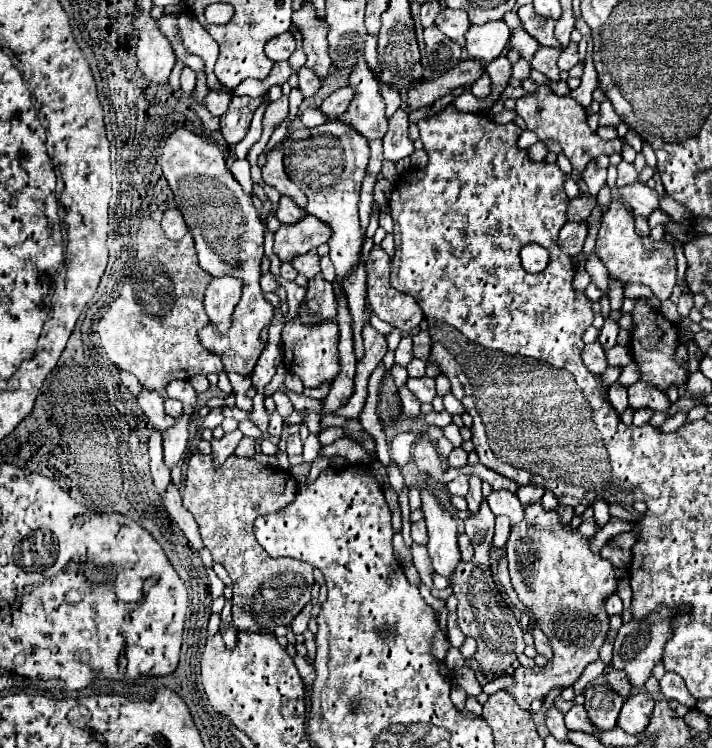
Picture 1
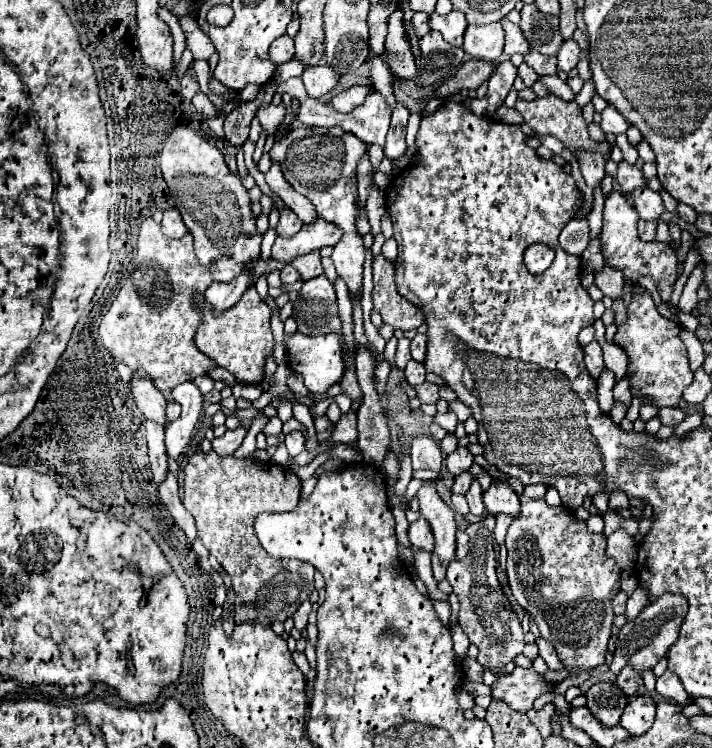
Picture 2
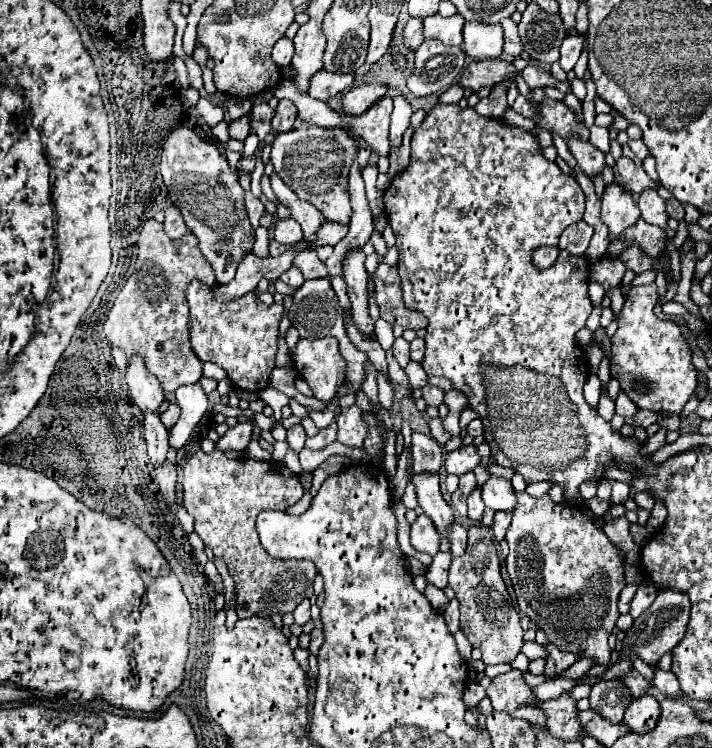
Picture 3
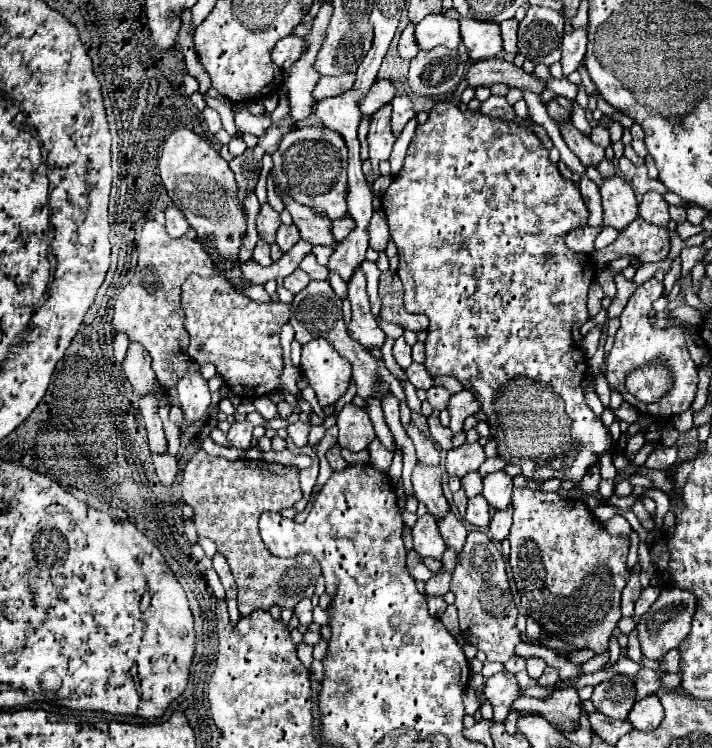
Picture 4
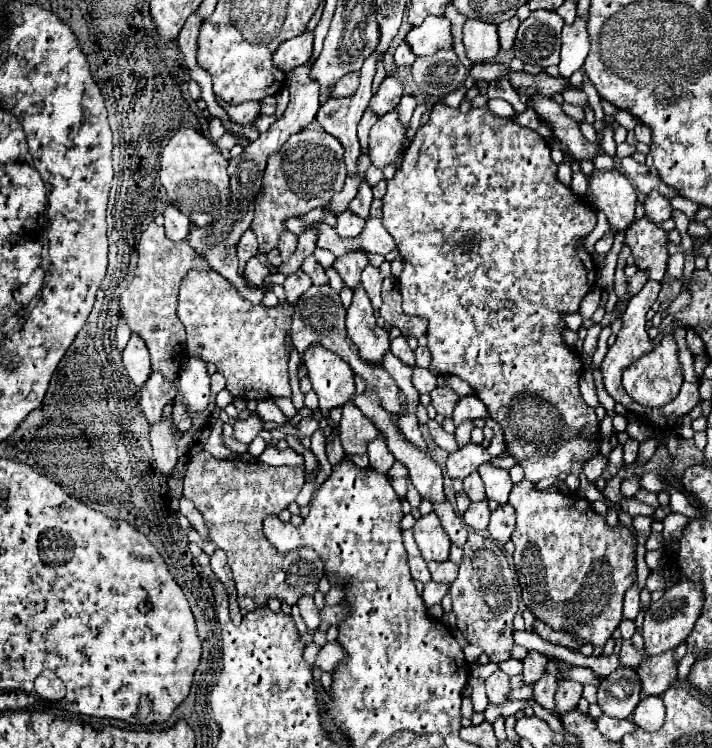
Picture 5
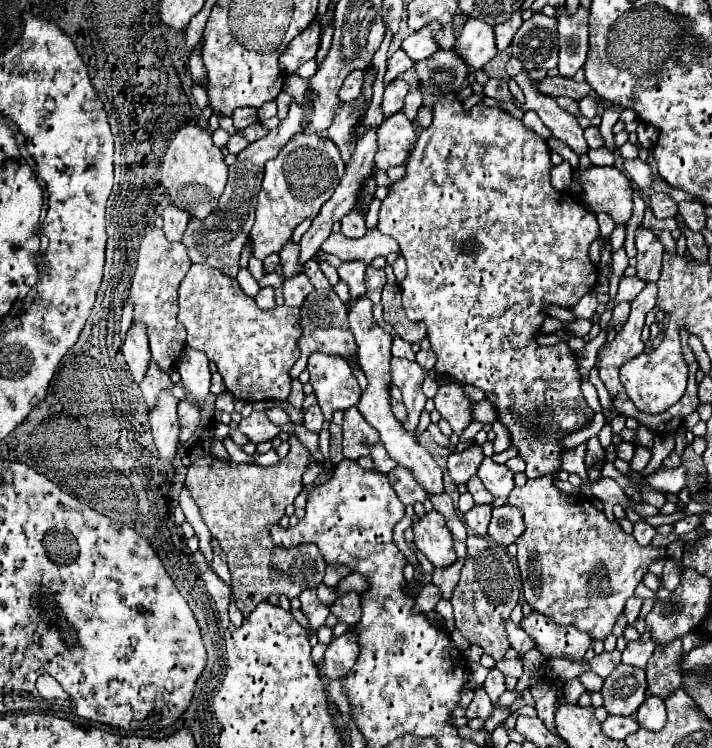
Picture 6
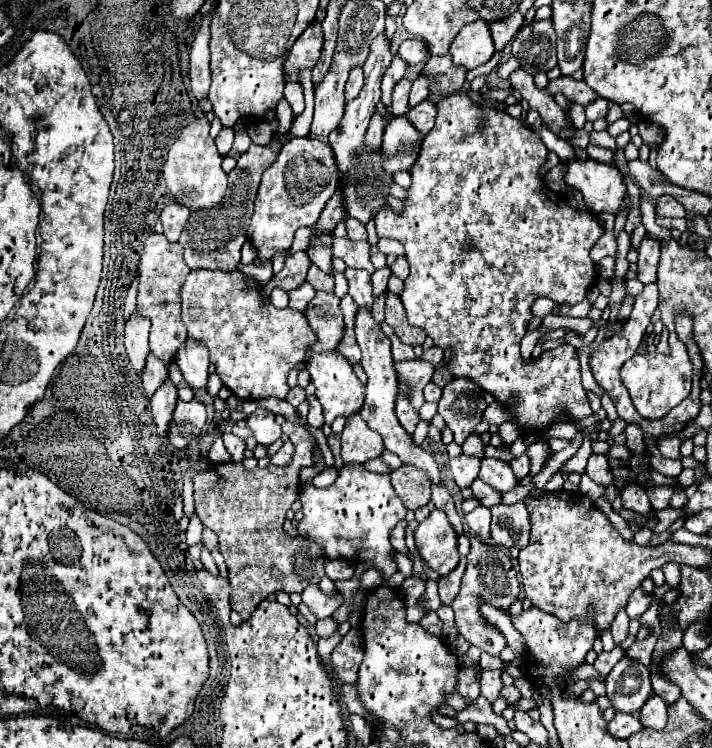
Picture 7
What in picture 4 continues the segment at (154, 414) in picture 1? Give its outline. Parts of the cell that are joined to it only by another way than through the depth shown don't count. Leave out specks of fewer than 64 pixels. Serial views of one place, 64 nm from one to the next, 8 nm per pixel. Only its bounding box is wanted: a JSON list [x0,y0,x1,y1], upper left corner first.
[122,344,162,400]

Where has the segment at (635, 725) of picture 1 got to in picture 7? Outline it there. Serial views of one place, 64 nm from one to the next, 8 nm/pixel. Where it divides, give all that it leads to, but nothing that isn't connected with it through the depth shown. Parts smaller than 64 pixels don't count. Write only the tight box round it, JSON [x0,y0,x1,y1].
[638,696,666,730]

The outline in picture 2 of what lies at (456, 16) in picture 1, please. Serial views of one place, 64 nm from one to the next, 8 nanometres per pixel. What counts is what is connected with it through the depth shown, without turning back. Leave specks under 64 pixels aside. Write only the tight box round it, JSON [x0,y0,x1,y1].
[430,10,468,46]

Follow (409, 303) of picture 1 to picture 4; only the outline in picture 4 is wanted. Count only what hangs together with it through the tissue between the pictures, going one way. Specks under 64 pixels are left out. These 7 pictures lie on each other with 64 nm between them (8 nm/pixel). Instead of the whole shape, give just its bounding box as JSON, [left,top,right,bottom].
[378,270,428,332]

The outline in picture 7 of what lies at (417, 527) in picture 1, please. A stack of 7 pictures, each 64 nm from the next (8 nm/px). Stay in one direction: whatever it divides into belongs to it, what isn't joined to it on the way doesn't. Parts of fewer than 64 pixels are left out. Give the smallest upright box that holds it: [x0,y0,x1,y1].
[414,510,458,576]

